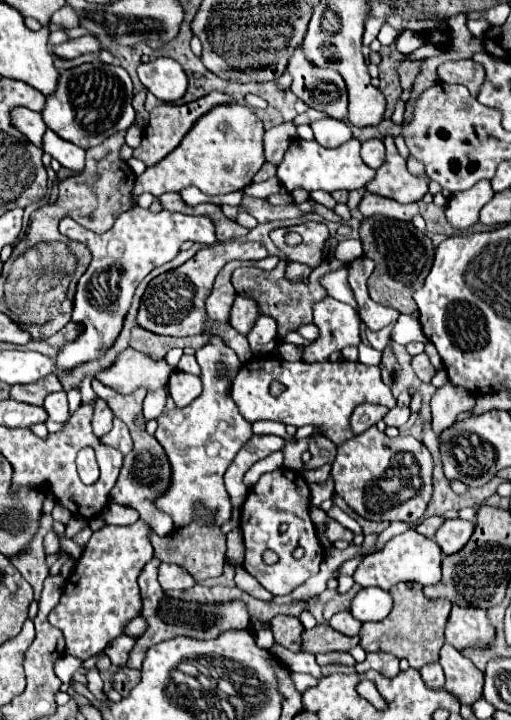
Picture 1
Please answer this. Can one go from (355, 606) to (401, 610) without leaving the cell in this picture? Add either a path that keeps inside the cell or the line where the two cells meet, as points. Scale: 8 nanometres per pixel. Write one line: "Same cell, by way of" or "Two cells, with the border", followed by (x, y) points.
Two cells, with the border (363, 624), (367, 622), (383, 621), (384, 619), (386, 619), (386, 617), (388, 617), (393, 605), (392, 596), (390, 595), (389, 591)

